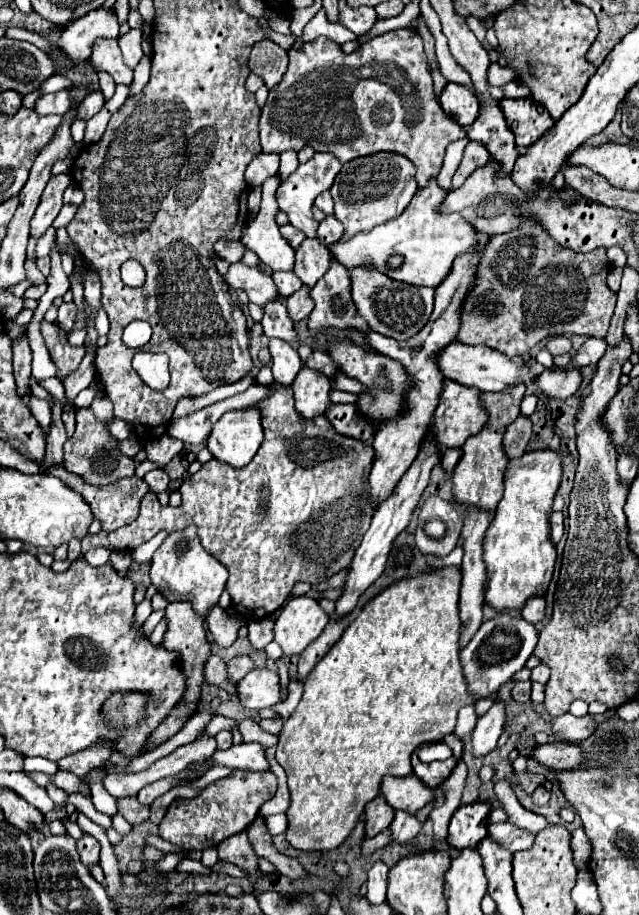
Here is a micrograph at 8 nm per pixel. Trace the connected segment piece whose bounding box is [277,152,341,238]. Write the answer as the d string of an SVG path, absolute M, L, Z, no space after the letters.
M315 152L315 156L305 162L305 164L299 164L299 168L289 174L287 180L283 180L283 184L279 186L277 190L277 206L279 210L283 210L287 216L289 216L289 222L303 230L309 238L317 238L317 220L313 218L313 212L311 212L311 206L315 202L315 198L323 192L323 190L329 190L335 176L339 174L341 170L341 162L333 156L333 154L321 154L321 152Z

